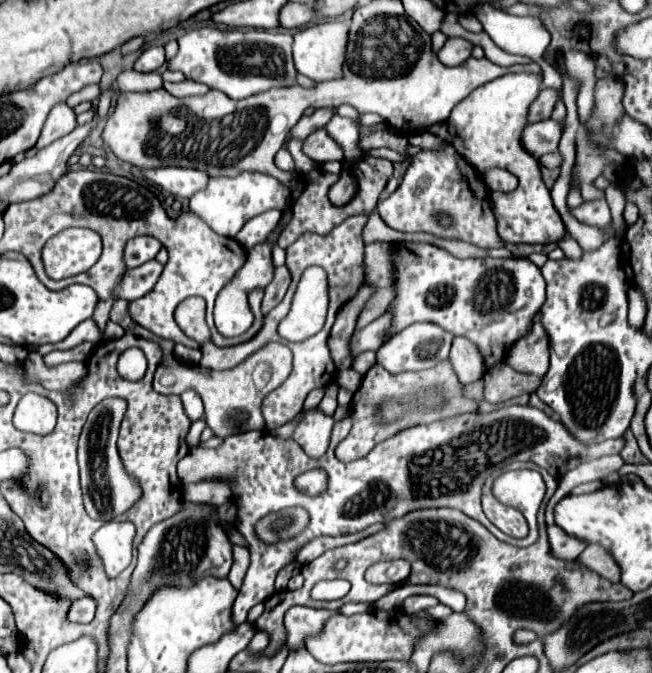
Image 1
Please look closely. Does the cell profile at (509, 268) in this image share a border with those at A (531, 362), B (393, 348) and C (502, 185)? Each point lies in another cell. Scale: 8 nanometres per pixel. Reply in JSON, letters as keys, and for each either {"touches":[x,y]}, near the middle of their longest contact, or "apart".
{"A":{"touches":[523,335]},"B":{"touches":[424,321]},"C":"apart"}

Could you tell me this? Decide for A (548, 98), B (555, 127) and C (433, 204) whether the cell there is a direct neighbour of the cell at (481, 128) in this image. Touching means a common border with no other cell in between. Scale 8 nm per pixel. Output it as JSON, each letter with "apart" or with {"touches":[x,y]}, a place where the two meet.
{"A":{"touches":[533,103]},"B":{"touches":[525,147]},"C":{"touches":[495,218]}}

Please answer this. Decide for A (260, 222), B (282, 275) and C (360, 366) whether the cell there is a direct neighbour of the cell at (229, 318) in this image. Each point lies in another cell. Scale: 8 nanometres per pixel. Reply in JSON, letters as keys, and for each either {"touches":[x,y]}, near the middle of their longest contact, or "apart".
{"A":{"touches":[255,245]},"B":{"touches":[271,279]},"C":"apart"}

